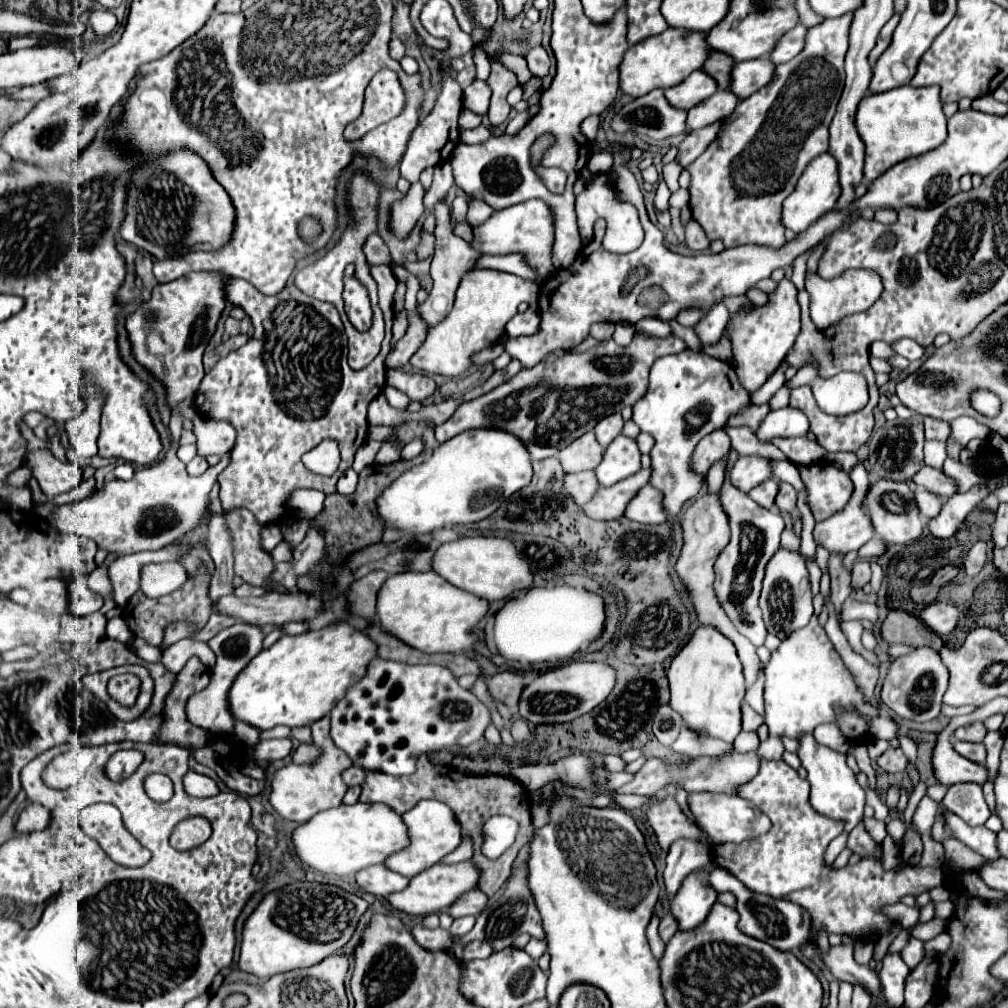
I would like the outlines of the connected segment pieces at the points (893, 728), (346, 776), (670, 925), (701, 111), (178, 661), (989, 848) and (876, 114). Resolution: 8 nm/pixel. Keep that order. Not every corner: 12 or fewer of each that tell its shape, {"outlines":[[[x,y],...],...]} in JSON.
{"outlines":[[[883,716],[865,718],[873,738],[895,738],[897,724]],[[357,766],[343,772],[349,786],[363,786],[365,772]],[[671,914],[661,918],[659,936],[667,944],[677,932],[677,922]],[[717,90],[689,110],[691,130],[721,122],[741,100],[733,92]],[[185,638],[162,653],[167,670],[178,673],[193,656],[213,668],[207,642]],[[939,810],[945,828],[957,828],[957,840],[983,858],[999,858],[995,832],[985,826],[971,828],[961,818]],[[937,88],[867,94],[867,184],[945,142]]]}

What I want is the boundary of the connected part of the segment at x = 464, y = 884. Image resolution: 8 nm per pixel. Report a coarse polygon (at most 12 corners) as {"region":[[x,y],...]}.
{"region":[[473,862],[435,864],[387,900],[411,916],[475,890]]}

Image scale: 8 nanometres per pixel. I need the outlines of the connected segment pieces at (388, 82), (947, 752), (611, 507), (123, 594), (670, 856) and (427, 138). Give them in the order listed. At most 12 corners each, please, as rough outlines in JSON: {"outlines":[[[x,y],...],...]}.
{"outlines":[[[381,70],[365,90],[363,114],[345,128],[345,140],[403,112],[403,86]],[[951,724],[939,734],[933,752],[941,784],[983,784],[985,764],[961,758],[951,746]],[[653,468],[599,488],[583,506],[593,520],[617,520]],[[183,546],[137,552],[119,558],[107,570],[111,598],[124,607],[140,589],[141,566],[167,562]],[[679,838],[663,872],[669,898],[683,878],[711,864],[711,850]],[[443,74],[441,96],[409,140],[399,172],[417,182],[459,144],[463,90]]]}

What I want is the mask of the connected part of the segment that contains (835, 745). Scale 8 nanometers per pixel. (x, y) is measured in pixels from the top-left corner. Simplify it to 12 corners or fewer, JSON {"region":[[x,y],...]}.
{"region":[[837,722],[817,726],[817,744],[847,754],[851,740]]}

